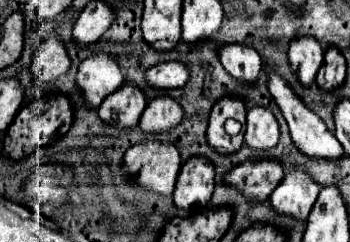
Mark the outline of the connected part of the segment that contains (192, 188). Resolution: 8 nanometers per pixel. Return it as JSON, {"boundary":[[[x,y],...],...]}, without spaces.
{"boundary":[[[190,156],[182,166],[176,190],[174,190],[174,204],[190,210],[194,206],[206,206],[216,184],[216,170],[204,156]]]}

